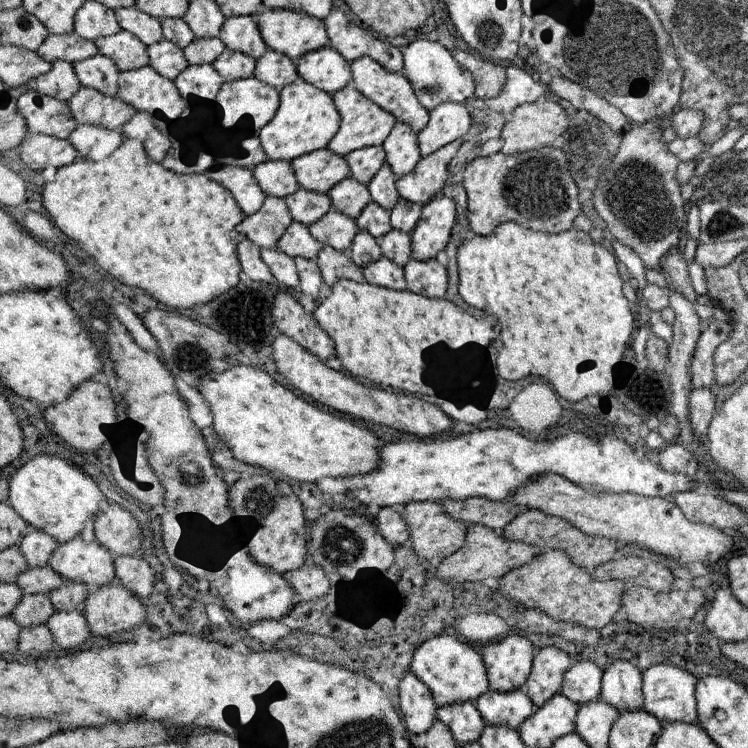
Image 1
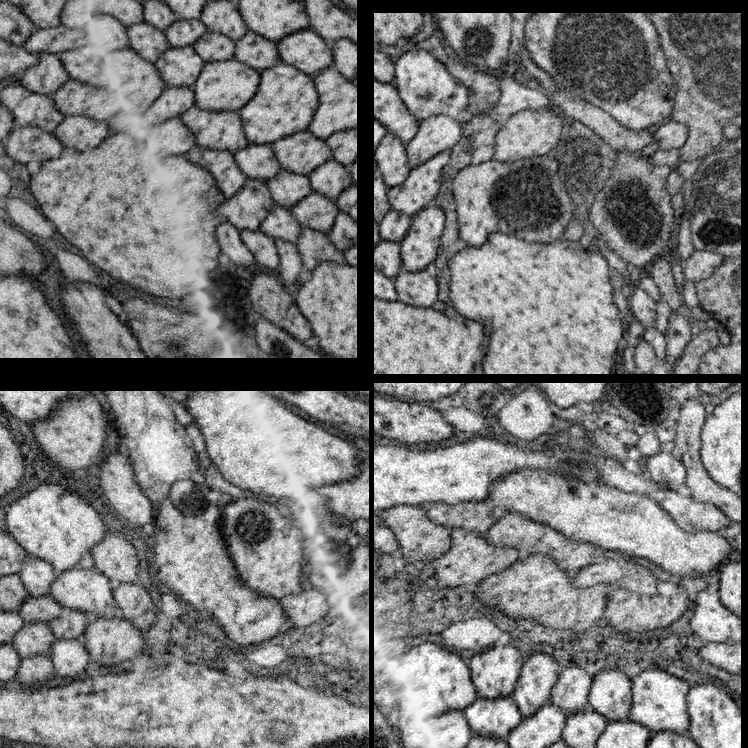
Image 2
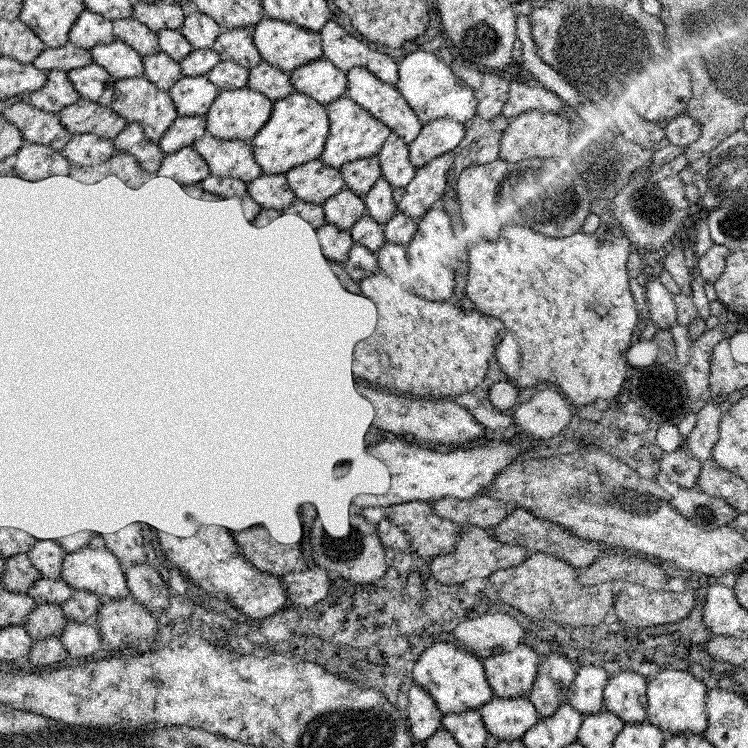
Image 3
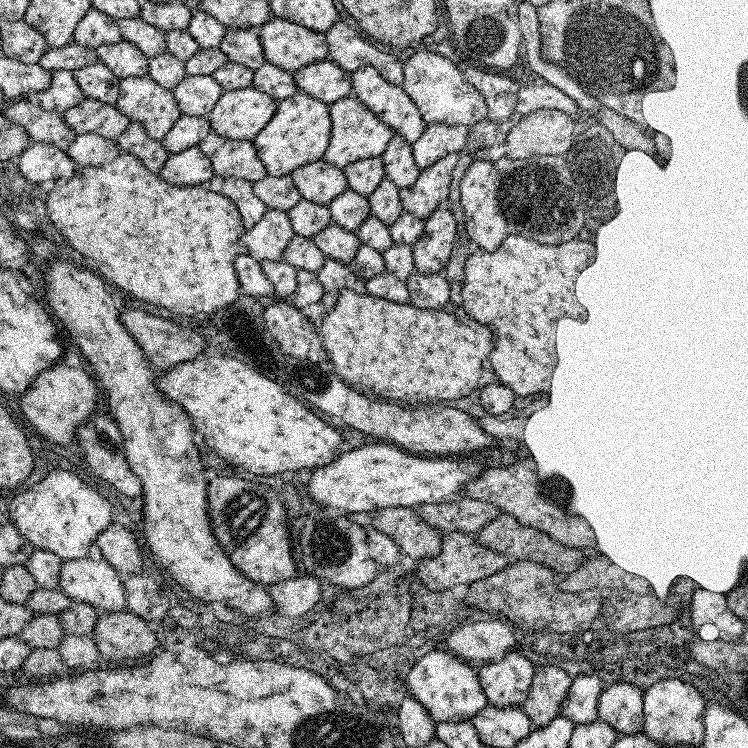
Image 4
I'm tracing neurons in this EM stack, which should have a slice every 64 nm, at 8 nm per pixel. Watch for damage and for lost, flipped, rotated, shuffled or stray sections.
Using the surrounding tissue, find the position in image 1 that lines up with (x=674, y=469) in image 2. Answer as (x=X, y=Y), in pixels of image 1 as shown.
(x=684, y=467)

